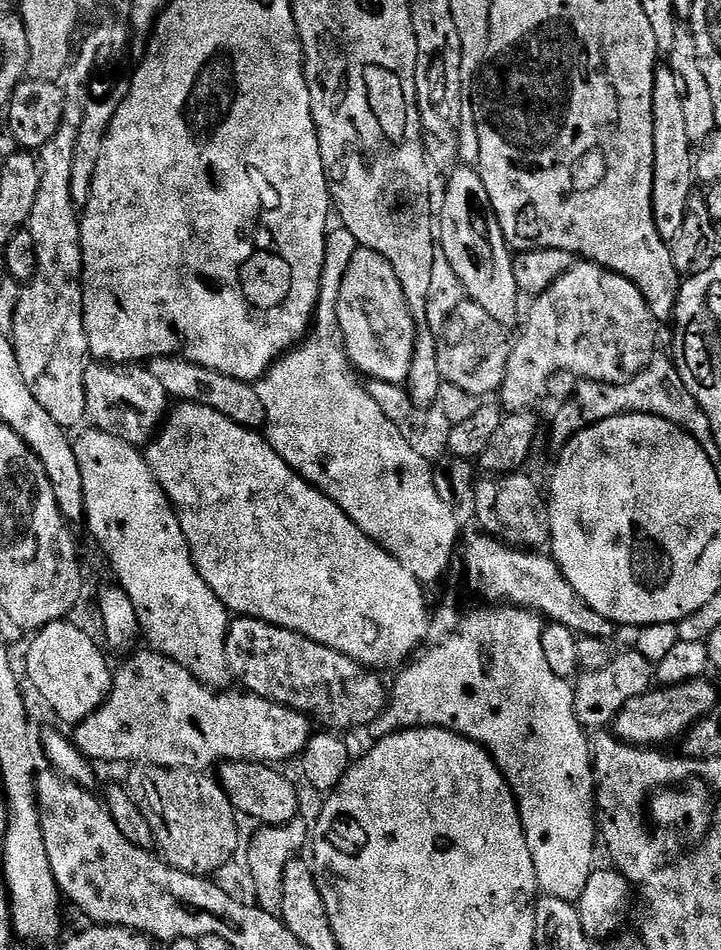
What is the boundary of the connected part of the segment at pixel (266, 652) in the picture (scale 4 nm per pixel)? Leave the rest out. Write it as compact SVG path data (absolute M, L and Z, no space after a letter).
M245 617L241 623L242 627L238 631L235 629L229 633L226 646L233 671L238 676L240 674L243 687L255 690L272 703L283 704L292 711L302 712L306 716L313 710L322 710L322 716L326 716L326 726L334 732L367 729L371 727L373 720L383 713L387 706L389 689L387 683L385 686L374 670L364 668L356 664L353 659L346 658L344 653L330 650L329 647L324 647L297 632L274 627L252 617Z

